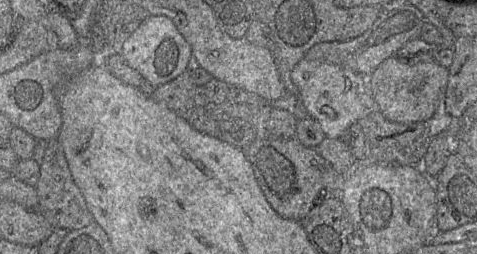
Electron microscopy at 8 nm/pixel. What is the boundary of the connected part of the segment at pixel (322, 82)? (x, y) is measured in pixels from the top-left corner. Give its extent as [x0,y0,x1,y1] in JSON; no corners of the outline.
[291,59,374,138]

